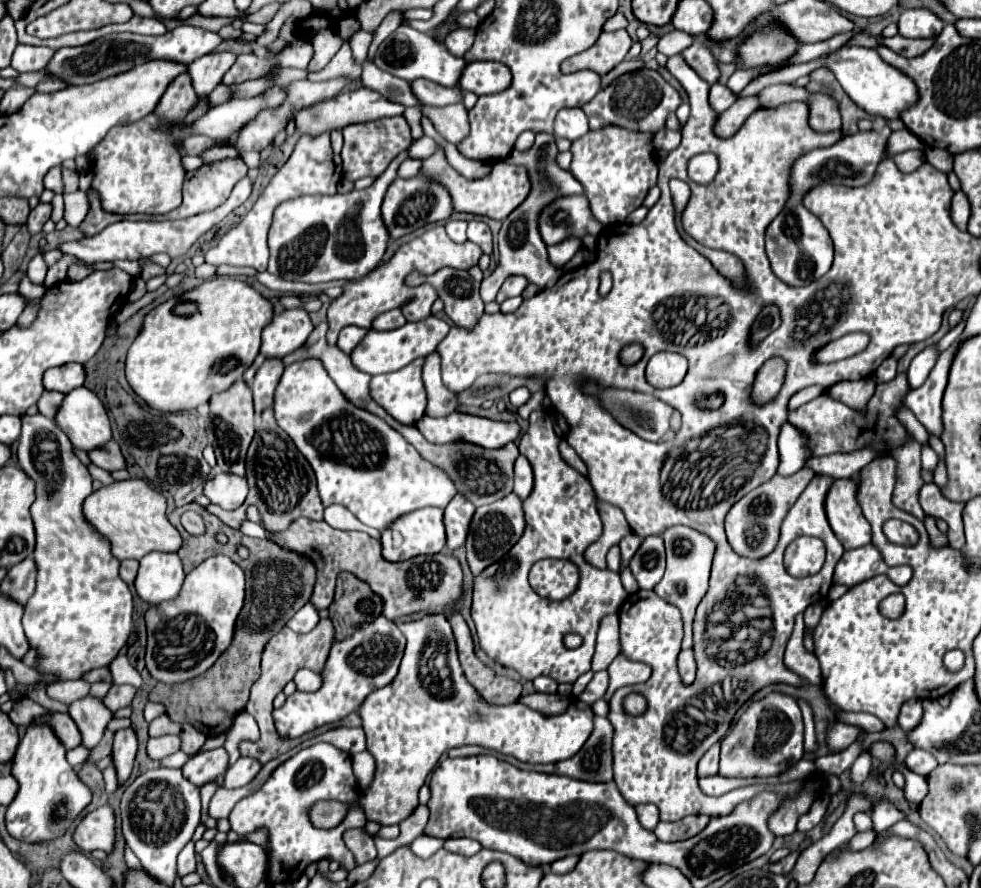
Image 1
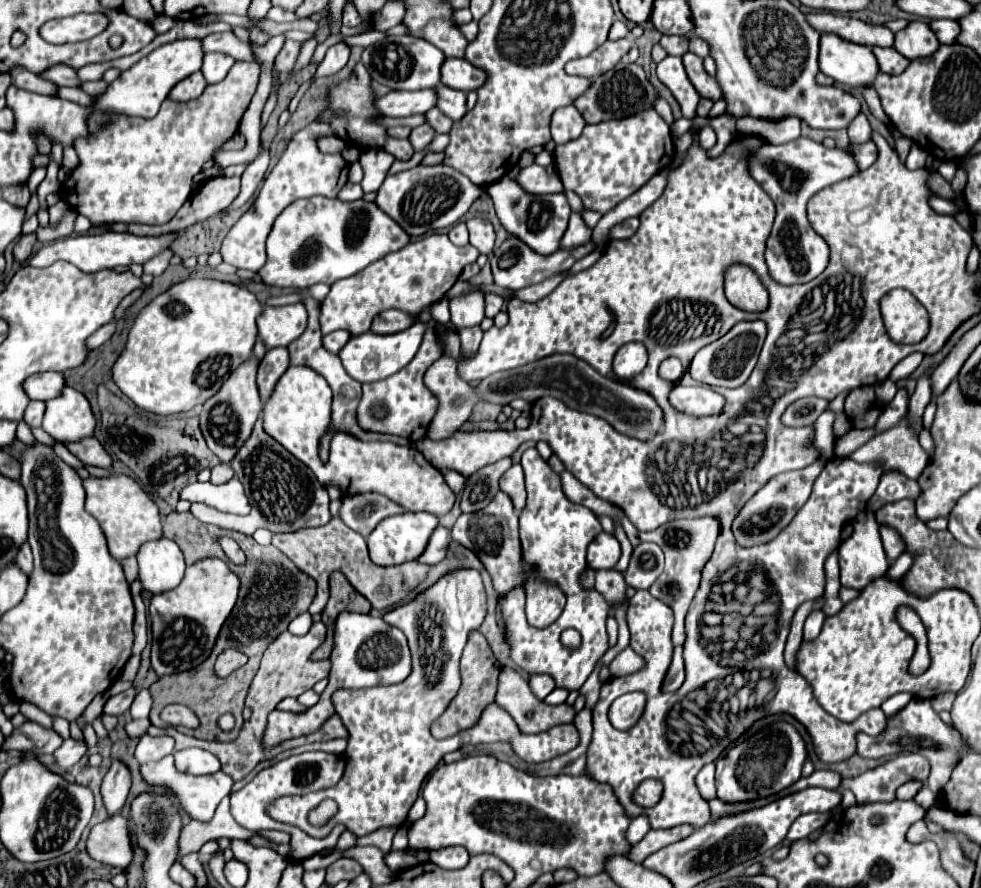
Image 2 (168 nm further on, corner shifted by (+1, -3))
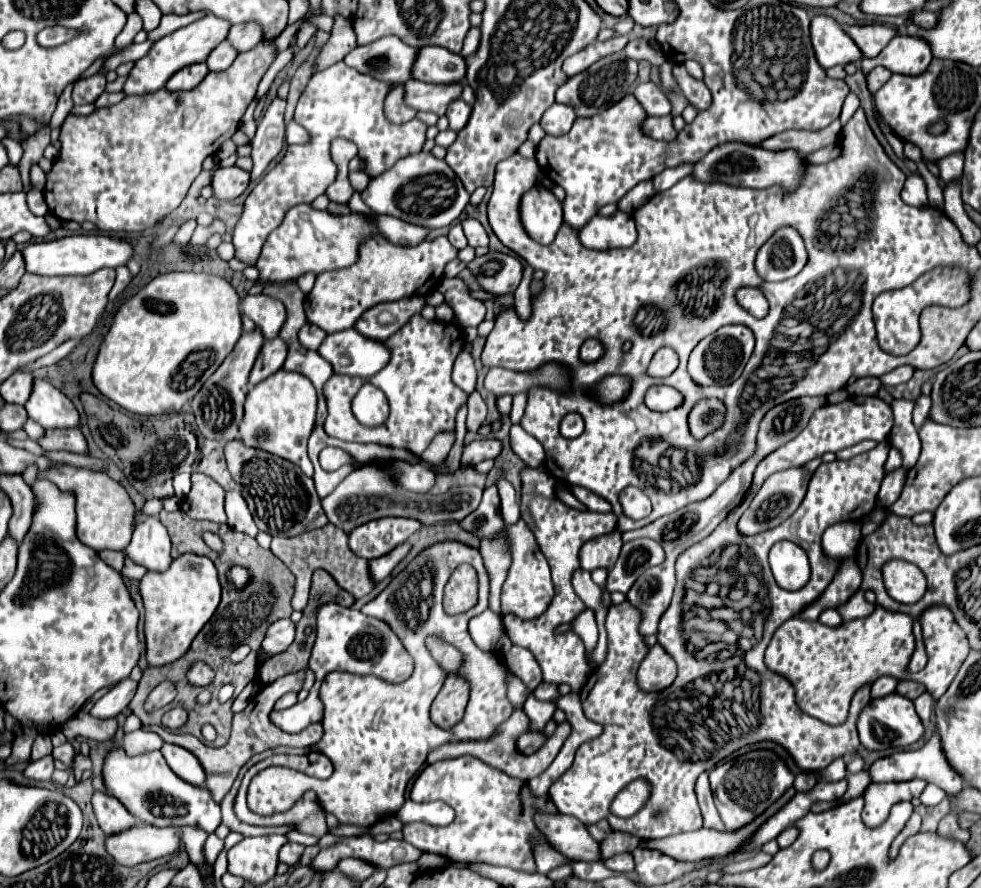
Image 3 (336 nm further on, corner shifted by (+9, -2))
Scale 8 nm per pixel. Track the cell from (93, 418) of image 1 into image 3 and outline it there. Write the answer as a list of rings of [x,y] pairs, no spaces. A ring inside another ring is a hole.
[[[35,379],[33,395],[25,403],[33,421],[45,429],[73,429],[79,427],[79,411],[73,401],[45,379]]]

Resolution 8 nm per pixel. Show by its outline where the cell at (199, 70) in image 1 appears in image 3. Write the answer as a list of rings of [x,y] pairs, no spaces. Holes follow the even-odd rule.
[[[221,43],[221,45],[217,45],[211,53],[209,53],[209,57],[207,57],[207,67],[209,67],[209,71],[225,71],[231,63],[233,63],[233,59],[237,57],[237,51],[233,51],[233,47],[229,47],[229,43]]]

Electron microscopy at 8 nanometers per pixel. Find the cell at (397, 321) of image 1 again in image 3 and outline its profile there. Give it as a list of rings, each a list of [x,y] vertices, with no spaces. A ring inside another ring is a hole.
[[[405,297],[401,301],[375,305],[365,315],[361,315],[359,323],[355,323],[355,329],[369,339],[385,341],[397,333],[413,315],[421,313],[425,305],[427,303],[423,297]]]

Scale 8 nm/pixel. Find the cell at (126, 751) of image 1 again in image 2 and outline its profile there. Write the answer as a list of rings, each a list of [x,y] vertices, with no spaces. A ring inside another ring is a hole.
[[[113,762],[111,770],[107,772],[101,784],[101,796],[109,816],[115,816],[117,812],[121,812],[121,808],[125,806],[129,788],[131,788],[131,774],[127,766],[123,762]]]

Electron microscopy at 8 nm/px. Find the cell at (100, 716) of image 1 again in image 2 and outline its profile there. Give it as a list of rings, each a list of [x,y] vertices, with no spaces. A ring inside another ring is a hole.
[[[73,738],[65,740],[55,752],[53,758],[61,770],[69,770],[73,764],[83,760],[87,754],[87,744],[85,742],[75,742]]]

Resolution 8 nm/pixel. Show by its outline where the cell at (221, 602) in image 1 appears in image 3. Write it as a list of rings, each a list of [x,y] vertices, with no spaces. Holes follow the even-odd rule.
[[[191,553],[177,557],[163,573],[147,571],[139,589],[145,605],[147,661],[151,667],[169,665],[181,659],[221,601],[219,575],[213,561]]]

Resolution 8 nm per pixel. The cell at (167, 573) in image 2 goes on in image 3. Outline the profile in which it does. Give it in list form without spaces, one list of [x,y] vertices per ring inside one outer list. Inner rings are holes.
[[[147,517],[143,523],[137,523],[125,555],[147,571],[161,573],[171,565],[171,541],[157,517]]]

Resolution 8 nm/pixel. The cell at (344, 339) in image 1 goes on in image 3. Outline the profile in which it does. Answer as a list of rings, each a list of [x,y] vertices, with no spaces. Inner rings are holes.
[[[307,323],[307,325],[299,331],[299,341],[301,341],[301,345],[307,347],[307,349],[313,349],[313,351],[325,341],[325,337],[327,337],[327,333],[325,333],[323,329],[317,329],[317,327],[311,325],[311,323]]]

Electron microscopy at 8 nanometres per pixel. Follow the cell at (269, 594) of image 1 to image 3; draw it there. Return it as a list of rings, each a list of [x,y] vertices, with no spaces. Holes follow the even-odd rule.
[[[161,511],[161,513],[159,513],[159,521],[161,521],[161,523],[167,527],[167,531],[169,531],[169,537],[171,537],[171,543],[173,543],[173,551],[171,551],[173,559],[179,557],[179,555],[183,555],[183,553],[195,553],[195,555],[205,555],[205,557],[209,557],[209,559],[215,563],[215,567],[217,567],[217,571],[219,571],[221,587],[223,587],[223,599],[221,599],[221,605],[217,607],[215,615],[213,615],[213,617],[209,619],[209,623],[201,629],[201,633],[195,637],[191,649],[189,649],[177,663],[169,663],[169,665],[165,665],[165,667],[147,667],[147,669],[143,671],[143,677],[141,677],[141,681],[139,681],[139,687],[137,687],[137,695],[133,697],[129,709],[143,721],[143,725],[161,725],[161,717],[163,717],[165,711],[169,711],[169,709],[173,709],[173,707],[183,707],[183,709],[189,713],[189,719],[187,719],[187,723],[185,723],[181,729],[177,729],[177,731],[179,731],[179,733],[181,733],[181,731],[191,733],[191,735],[195,735],[195,737],[199,737],[199,739],[203,741],[203,737],[201,737],[201,727],[203,727],[205,723],[211,723],[211,725],[217,729],[217,739],[215,739],[213,743],[207,743],[207,745],[211,745],[211,747],[221,747],[221,745],[225,745],[225,743],[229,741],[229,729],[231,729],[231,717],[233,717],[233,713],[231,713],[231,701],[219,703],[217,693],[219,693],[219,689],[221,689],[223,685],[231,683],[231,685],[235,687],[235,693],[239,695],[239,693],[243,691],[245,685],[249,685],[251,681],[255,681],[255,677],[257,677],[257,655],[255,655],[255,651],[257,651],[257,647],[261,647],[261,641],[263,641],[263,637],[265,637],[265,633],[267,633],[267,627],[269,627],[271,623],[275,623],[277,619],[291,617],[291,613],[293,613],[293,609],[291,609],[291,597],[293,597],[293,593],[295,593],[295,575],[293,575],[293,573],[281,563],[281,559],[275,557],[269,549],[261,549],[253,537],[249,537],[249,535],[245,535],[245,533],[233,531],[229,525],[217,525],[217,523],[209,523],[209,521],[195,521],[195,519],[189,519],[189,515],[185,515],[183,511],[175,511],[175,513]],[[205,529],[217,533],[217,535],[223,539],[223,543],[225,543],[223,553],[215,553],[215,551],[211,551],[211,549],[203,543],[201,533],[203,533]],[[233,565],[241,565],[241,567],[245,567],[245,569],[251,571],[251,581],[249,581],[245,587],[241,587],[241,589],[237,589],[237,587],[233,587],[233,583],[229,583],[227,573],[229,573],[229,569],[231,569]],[[241,643],[247,643],[247,645],[251,647],[251,653],[249,653],[241,663],[233,665],[233,663],[229,661],[229,655],[231,655],[231,651],[233,651],[235,647],[239,647]],[[195,661],[203,661],[203,663],[207,663],[207,665],[215,671],[213,683],[207,685],[207,689],[213,693],[213,699],[211,699],[207,705],[201,705],[201,703],[197,701],[197,695],[201,693],[201,687],[195,687],[195,685],[191,685],[191,683],[187,681],[187,671],[189,671],[189,667],[191,667]],[[165,679],[171,681],[171,683],[175,685],[177,697],[175,697],[173,703],[169,703],[167,707],[163,707],[163,709],[159,709],[159,711],[153,711],[153,713],[147,713],[147,711],[143,709],[143,703],[145,703],[147,695],[149,695],[161,681],[165,681]]]

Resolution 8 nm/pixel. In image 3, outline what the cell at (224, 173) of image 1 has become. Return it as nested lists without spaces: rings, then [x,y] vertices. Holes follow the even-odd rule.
[[[219,167],[213,173],[213,197],[231,201],[239,197],[249,185],[249,173],[239,167]]]

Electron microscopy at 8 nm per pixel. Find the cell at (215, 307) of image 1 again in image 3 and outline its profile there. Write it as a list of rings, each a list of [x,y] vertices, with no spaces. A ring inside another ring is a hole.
[[[165,273],[119,307],[93,365],[95,387],[137,415],[181,411],[237,345],[241,329],[239,295],[223,277],[207,273]]]

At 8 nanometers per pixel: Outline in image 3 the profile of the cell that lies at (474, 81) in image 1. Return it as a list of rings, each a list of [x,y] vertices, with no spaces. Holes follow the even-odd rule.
[[[441,47],[419,49],[417,67],[413,67],[413,79],[427,83],[463,83],[467,75],[465,59],[459,53],[445,51]]]

